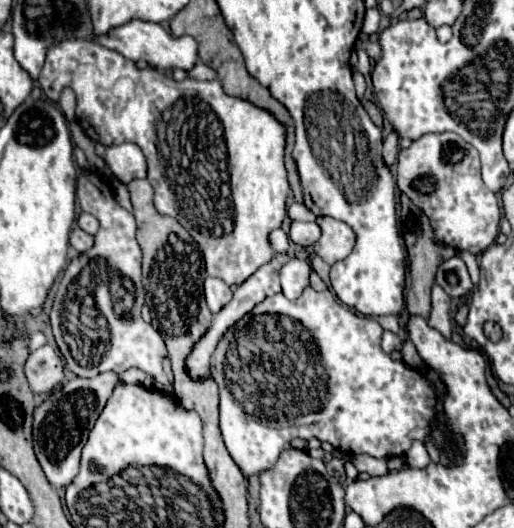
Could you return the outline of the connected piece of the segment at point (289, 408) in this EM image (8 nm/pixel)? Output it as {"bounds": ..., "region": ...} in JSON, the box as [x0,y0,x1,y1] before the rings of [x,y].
{"bounds":[212,287,434,479],"region":[[[306,287],[304,293],[290,301],[286,299],[282,293],[274,295],[274,297],[266,297],[262,303],[258,303],[250,313],[246,313],[246,317],[242,317],[240,321],[236,321],[220,339],[220,343],[216,345],[216,351],[212,353],[212,375],[220,387],[220,429],[224,435],[224,443],[228,453],[232,455],[232,459],[236,461],[236,465],[240,467],[242,475],[248,479],[252,475],[260,475],[266,469],[272,469],[276,459],[280,457],[282,449],[286,447],[286,443],[290,443],[294,437],[300,439],[320,439],[320,441],[328,441],[334,449],[340,449],[348,455],[372,455],[372,457],[396,457],[396,455],[404,455],[408,451],[408,447],[412,445],[414,439],[424,441],[426,435],[432,433],[432,421],[434,421],[434,389],[432,385],[414,369],[410,369],[406,363],[402,361],[392,361],[380,347],[380,339],[382,339],[382,327],[376,319],[368,319],[362,315],[352,313],[348,307],[344,307],[328,289],[326,291],[314,291],[312,287]]]}

